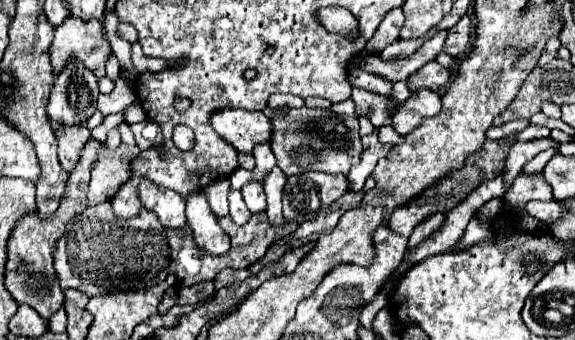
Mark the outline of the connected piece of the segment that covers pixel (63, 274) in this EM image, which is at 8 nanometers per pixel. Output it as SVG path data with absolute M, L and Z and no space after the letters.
M104 202L88 208L88 216L78 216L66 224L64 236L54 246L54 268L62 290L78 288L88 296L154 286L164 280L164 272L176 274L182 284L192 286L194 282L214 280L224 268L248 268L278 240L278 226L268 222L266 212L252 214L244 226L234 224L230 216L220 216L218 224L232 242L228 256L214 256L200 250L188 226L182 226L182 230L164 228L152 210L142 208L138 216L122 220L114 216L110 202Z

